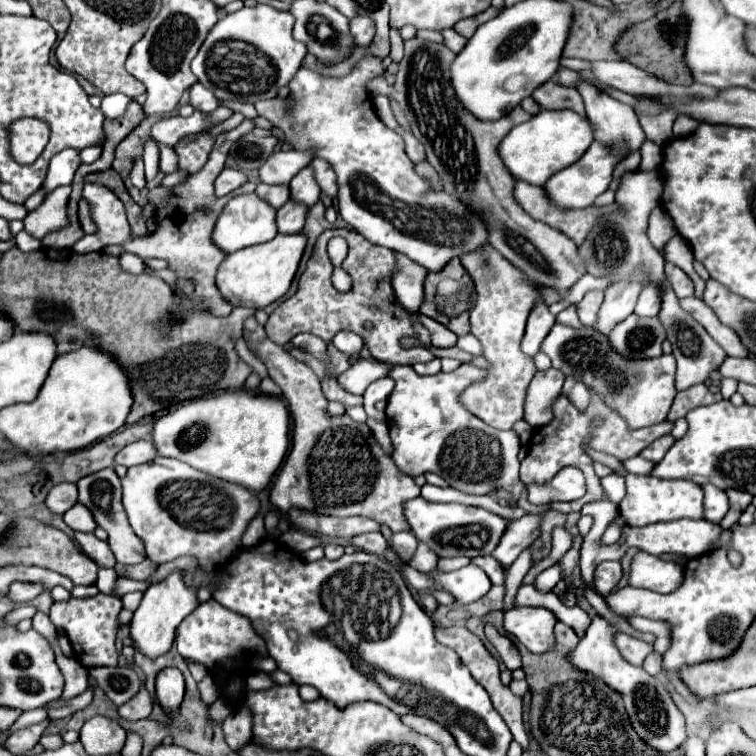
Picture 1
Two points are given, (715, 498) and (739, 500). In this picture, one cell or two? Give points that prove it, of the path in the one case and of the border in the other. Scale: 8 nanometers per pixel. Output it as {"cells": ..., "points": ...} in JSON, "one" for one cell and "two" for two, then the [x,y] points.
{"cells":"two","points":[[720,524],[720,521],[726,516],[726,513],[729,511],[729,499],[726,491]]}

